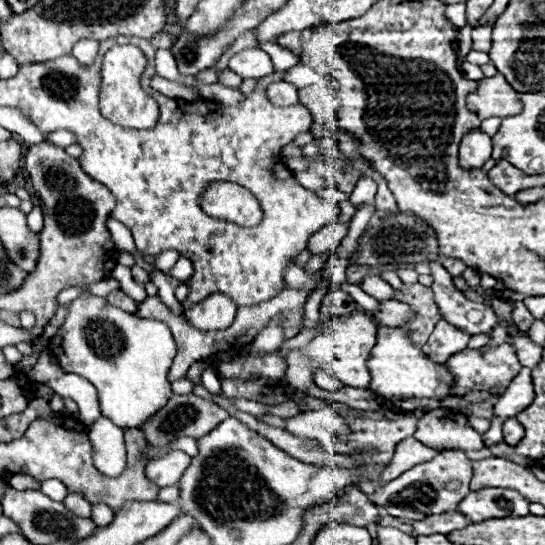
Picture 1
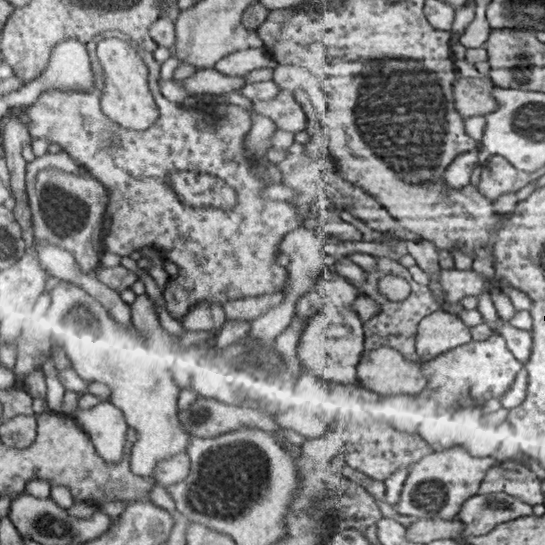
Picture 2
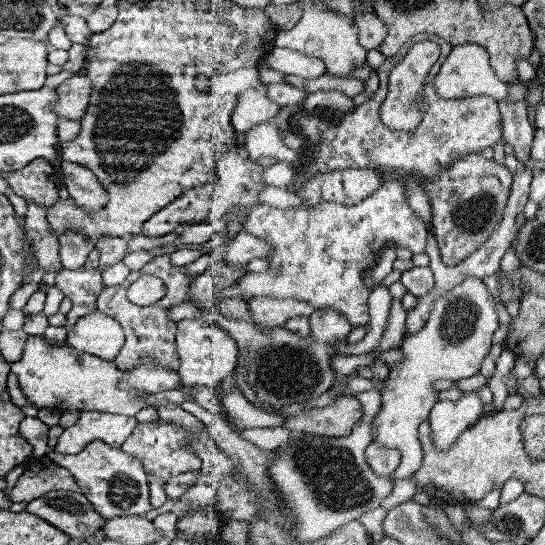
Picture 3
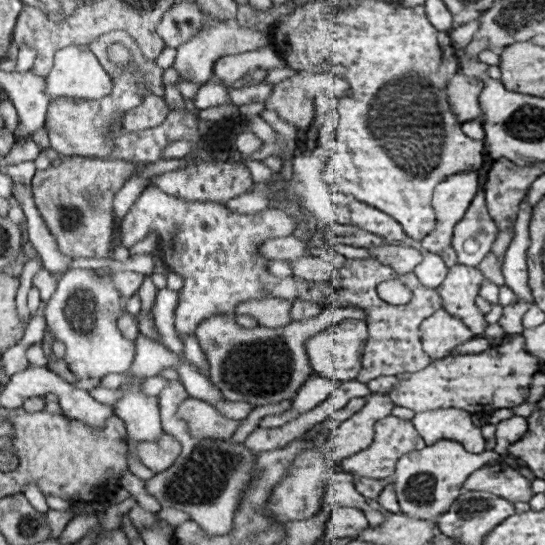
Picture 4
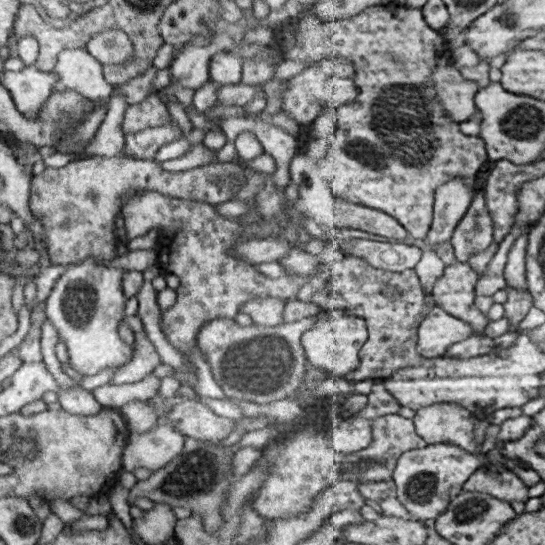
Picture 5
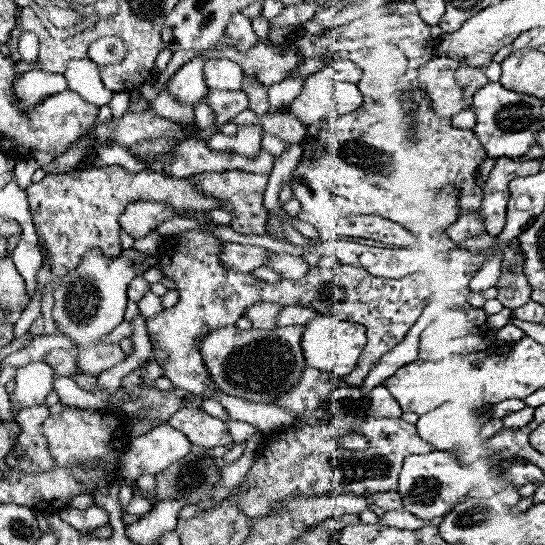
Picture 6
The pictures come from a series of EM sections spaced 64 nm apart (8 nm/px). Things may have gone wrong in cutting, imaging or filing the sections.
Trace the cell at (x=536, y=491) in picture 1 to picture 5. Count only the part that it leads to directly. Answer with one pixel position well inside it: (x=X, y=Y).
(x=497, y=481)

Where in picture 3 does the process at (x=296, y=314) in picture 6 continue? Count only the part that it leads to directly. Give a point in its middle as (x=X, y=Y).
(x=237, y=309)

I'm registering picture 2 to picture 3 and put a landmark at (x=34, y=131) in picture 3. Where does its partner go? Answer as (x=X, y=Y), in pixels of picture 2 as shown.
(x=502, y=129)

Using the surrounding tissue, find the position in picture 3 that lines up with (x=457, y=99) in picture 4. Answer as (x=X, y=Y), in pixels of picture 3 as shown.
(x=87, y=99)

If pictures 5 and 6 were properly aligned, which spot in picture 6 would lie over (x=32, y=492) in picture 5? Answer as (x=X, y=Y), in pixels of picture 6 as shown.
(x=34, y=498)

